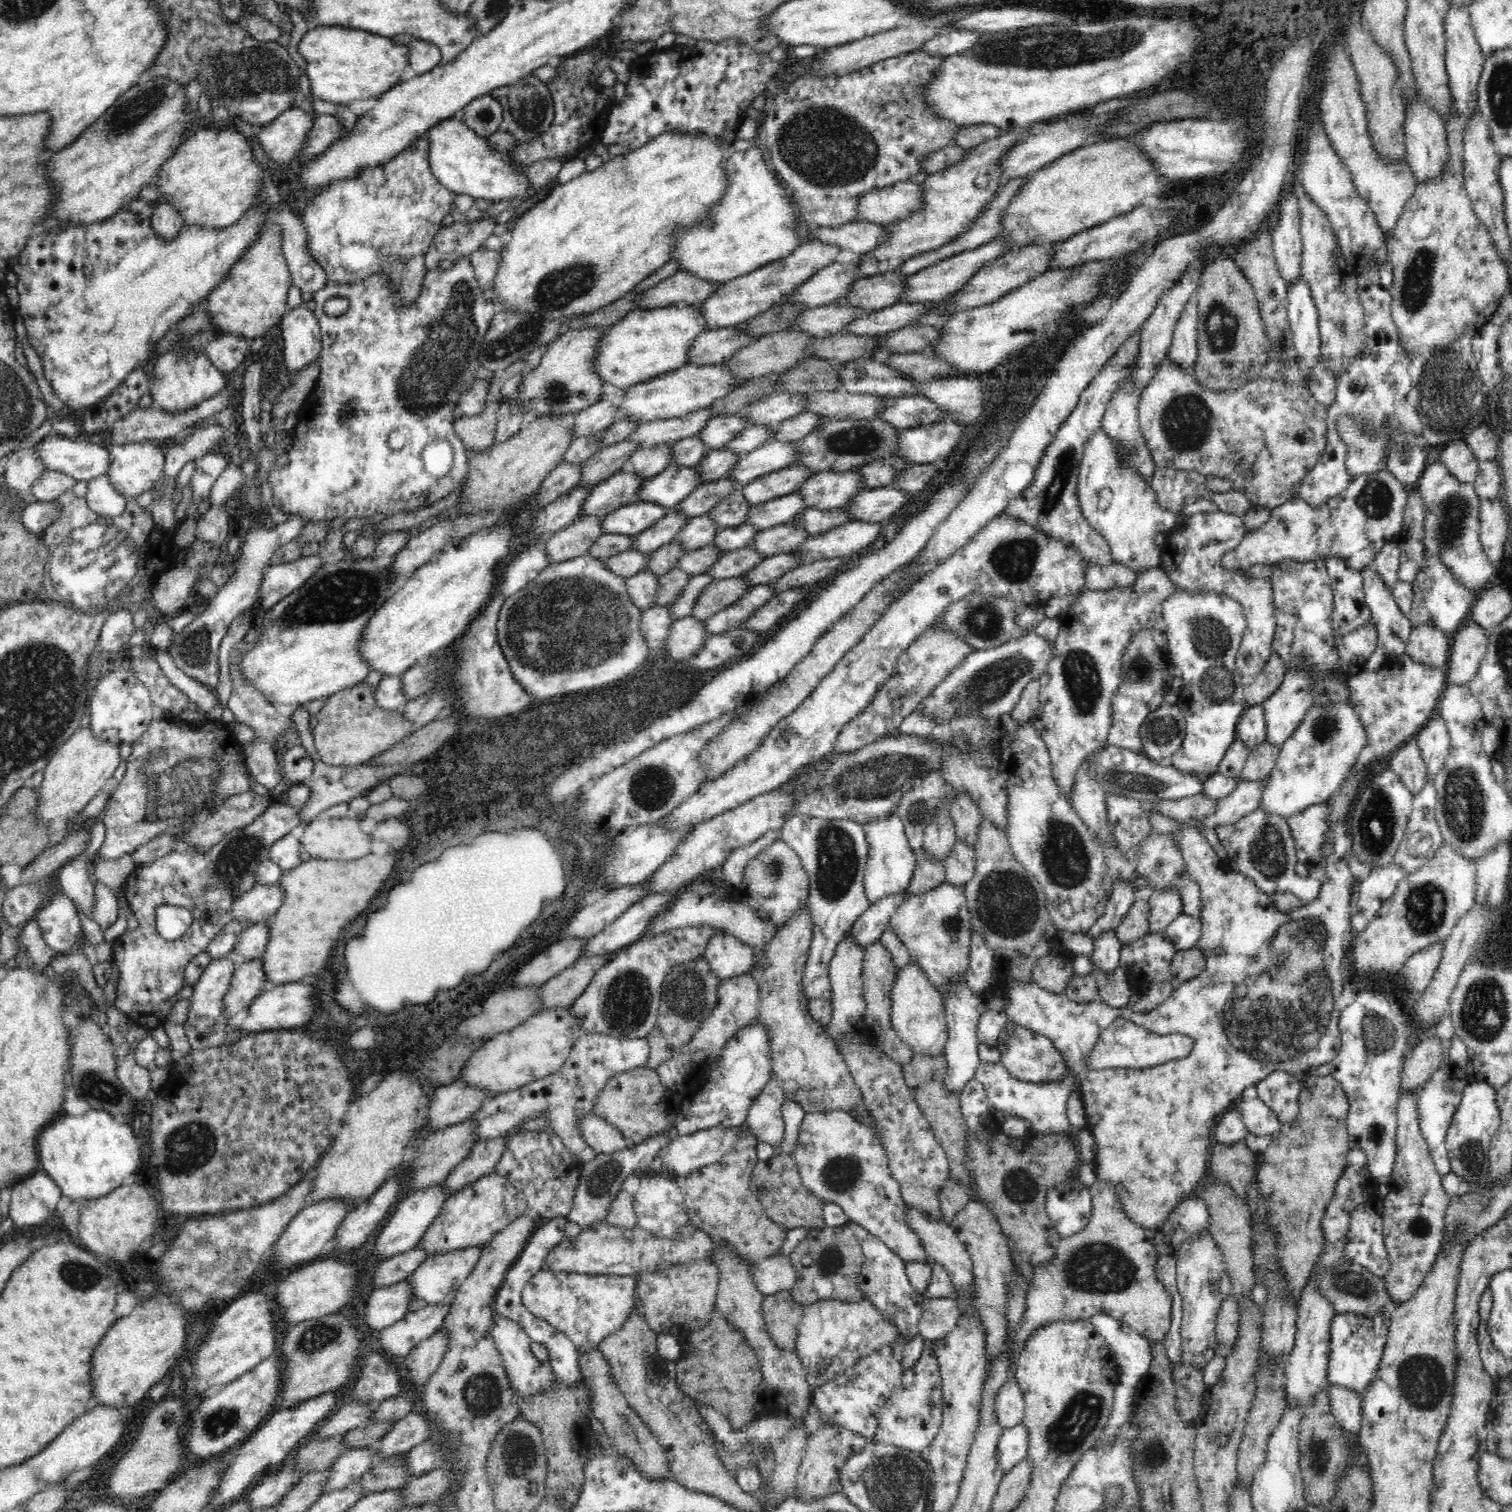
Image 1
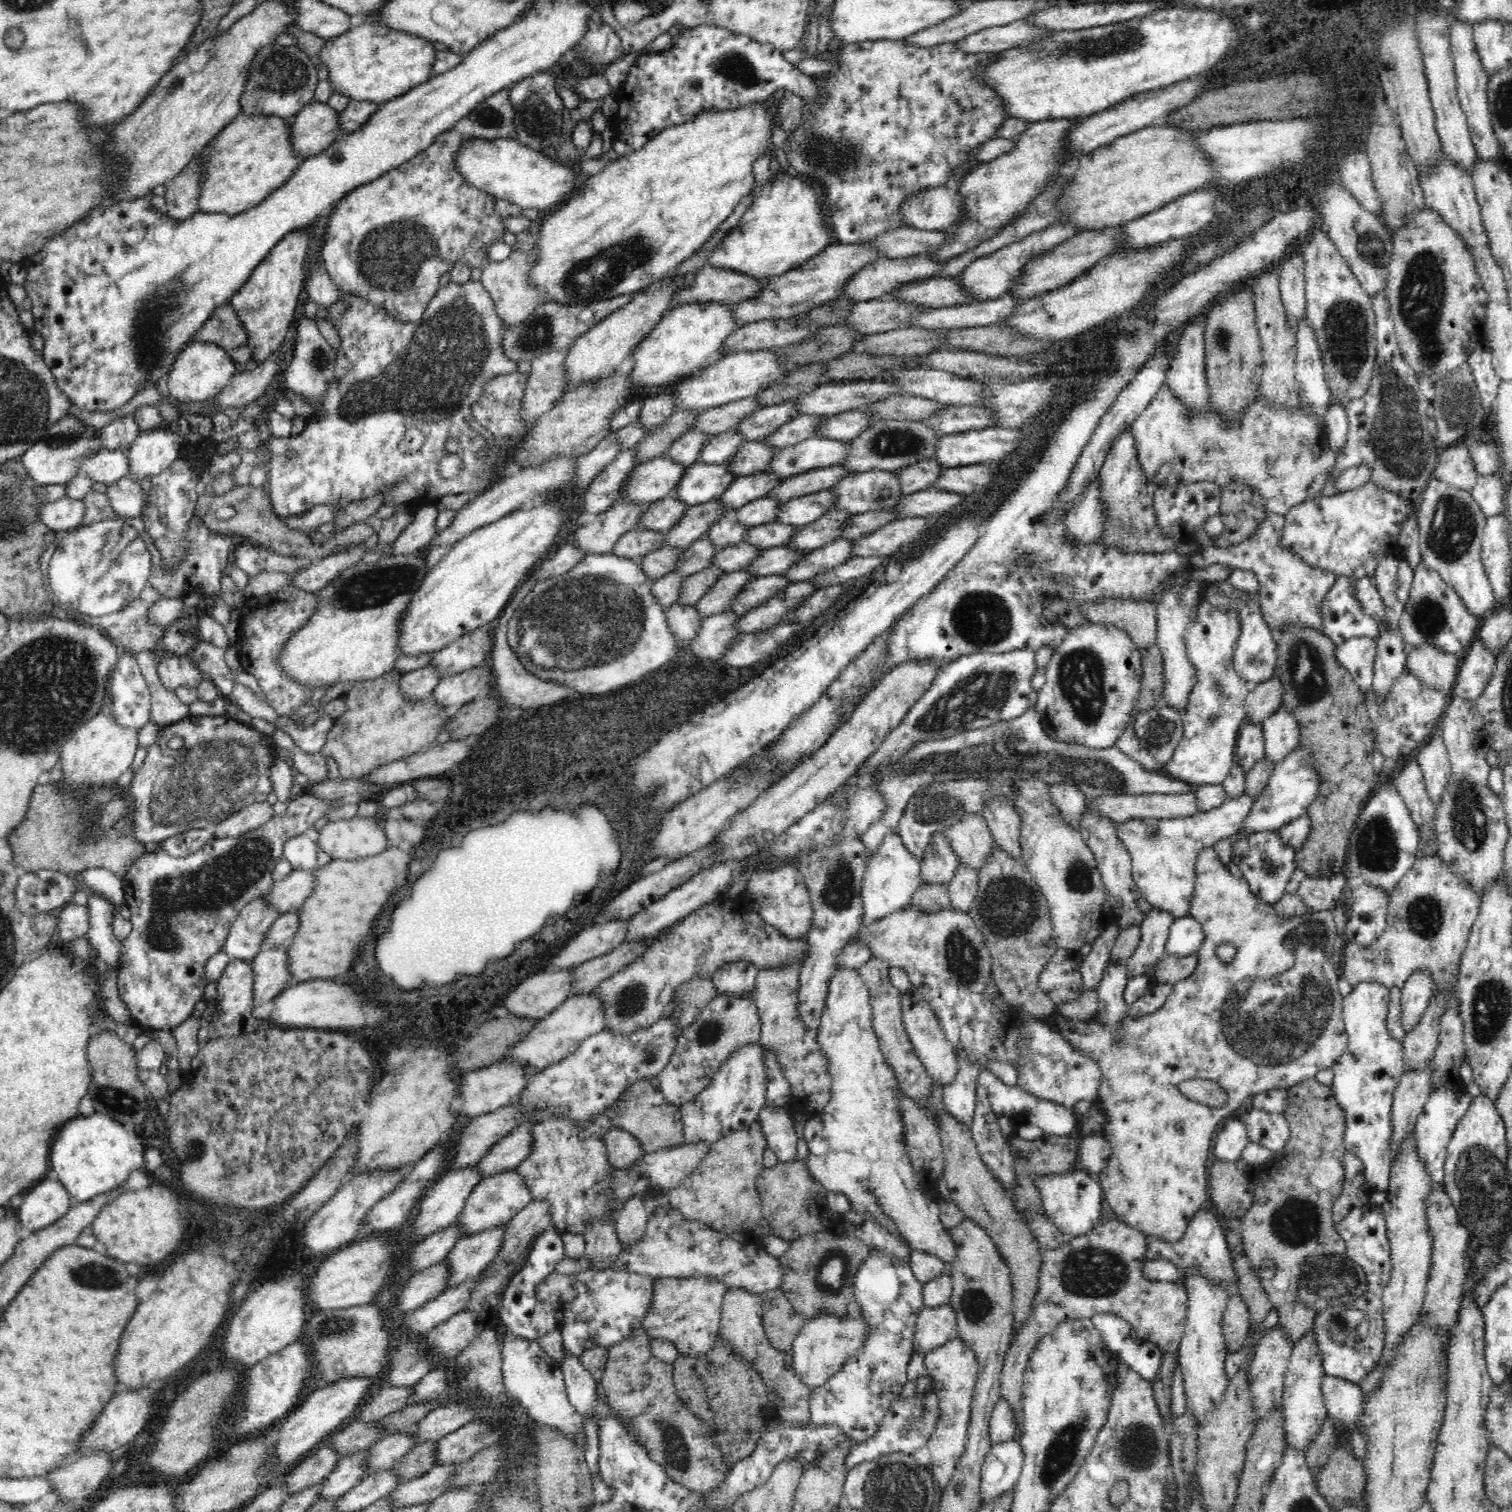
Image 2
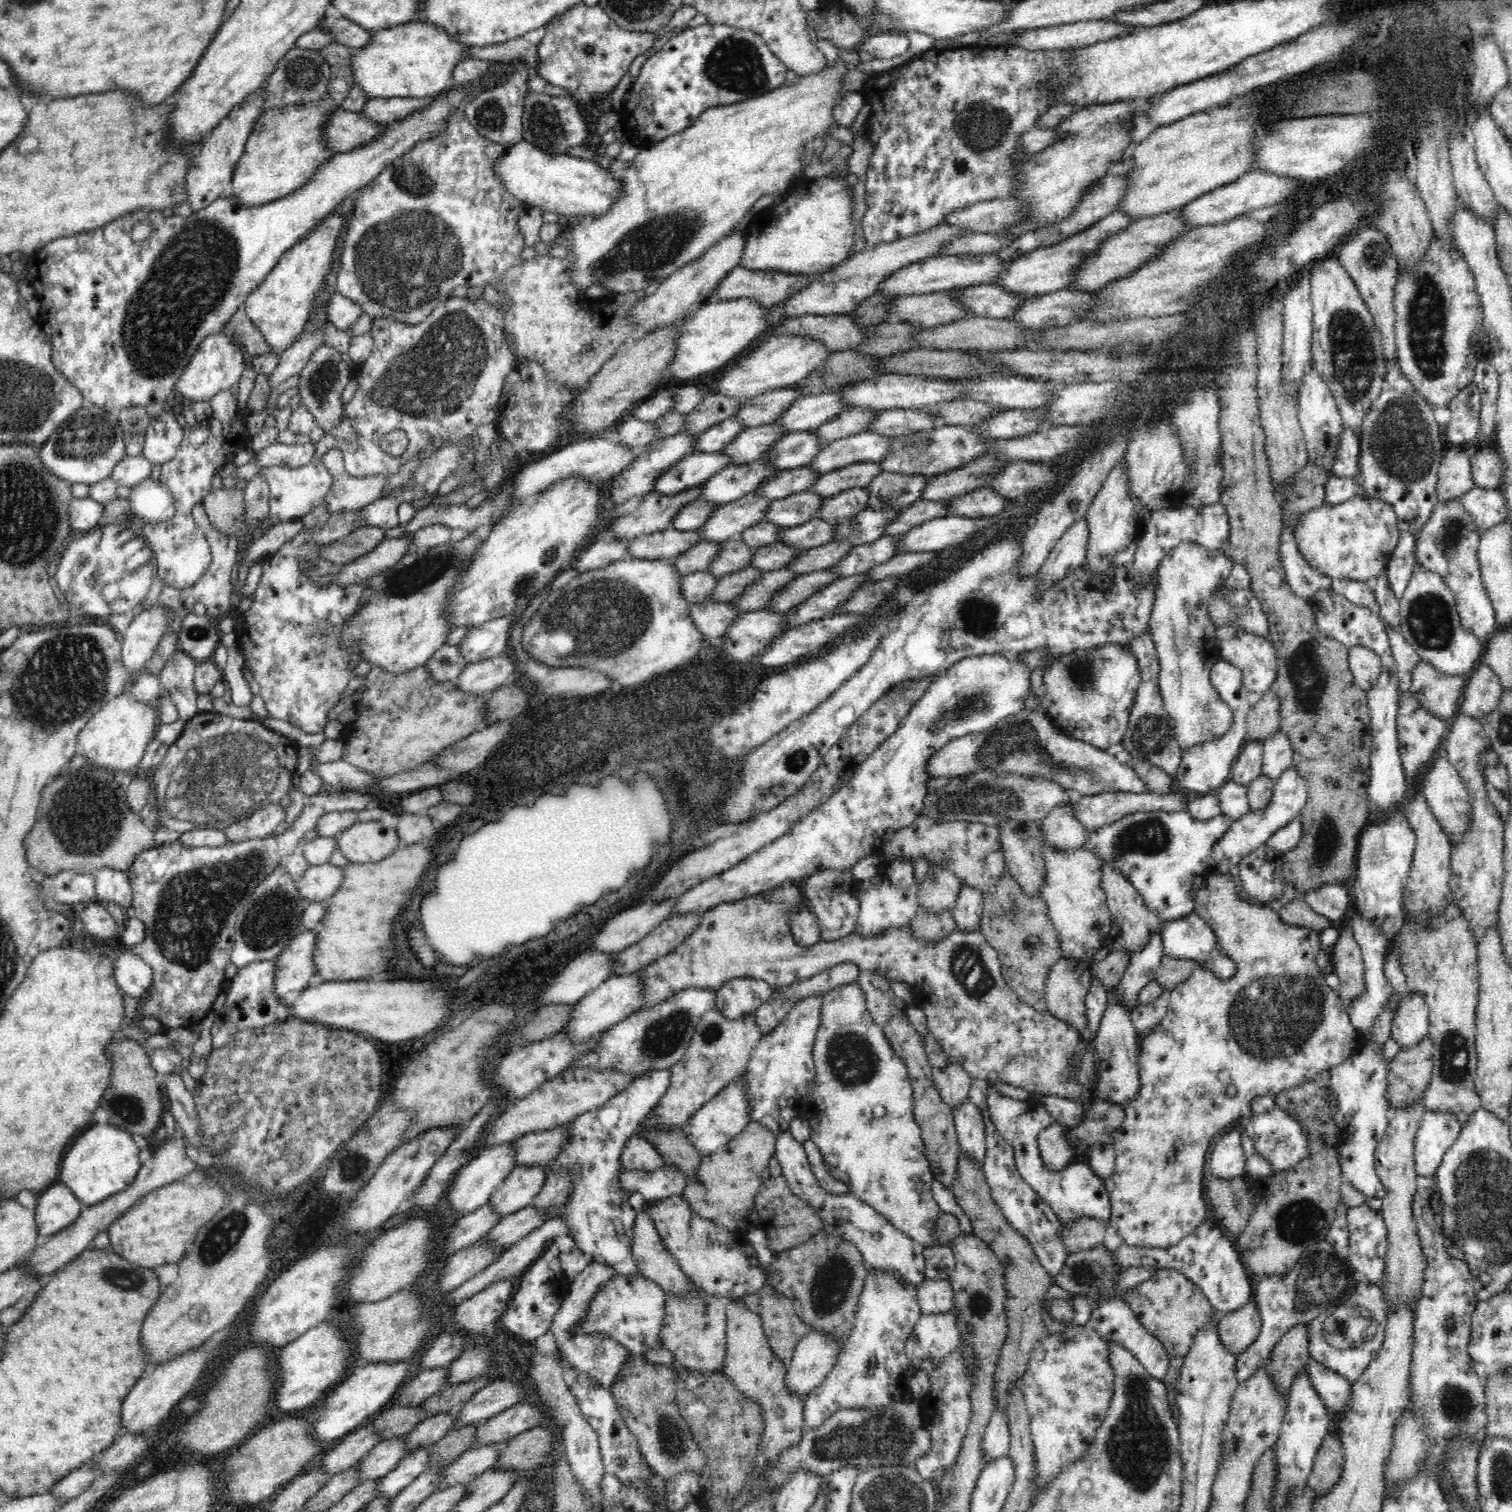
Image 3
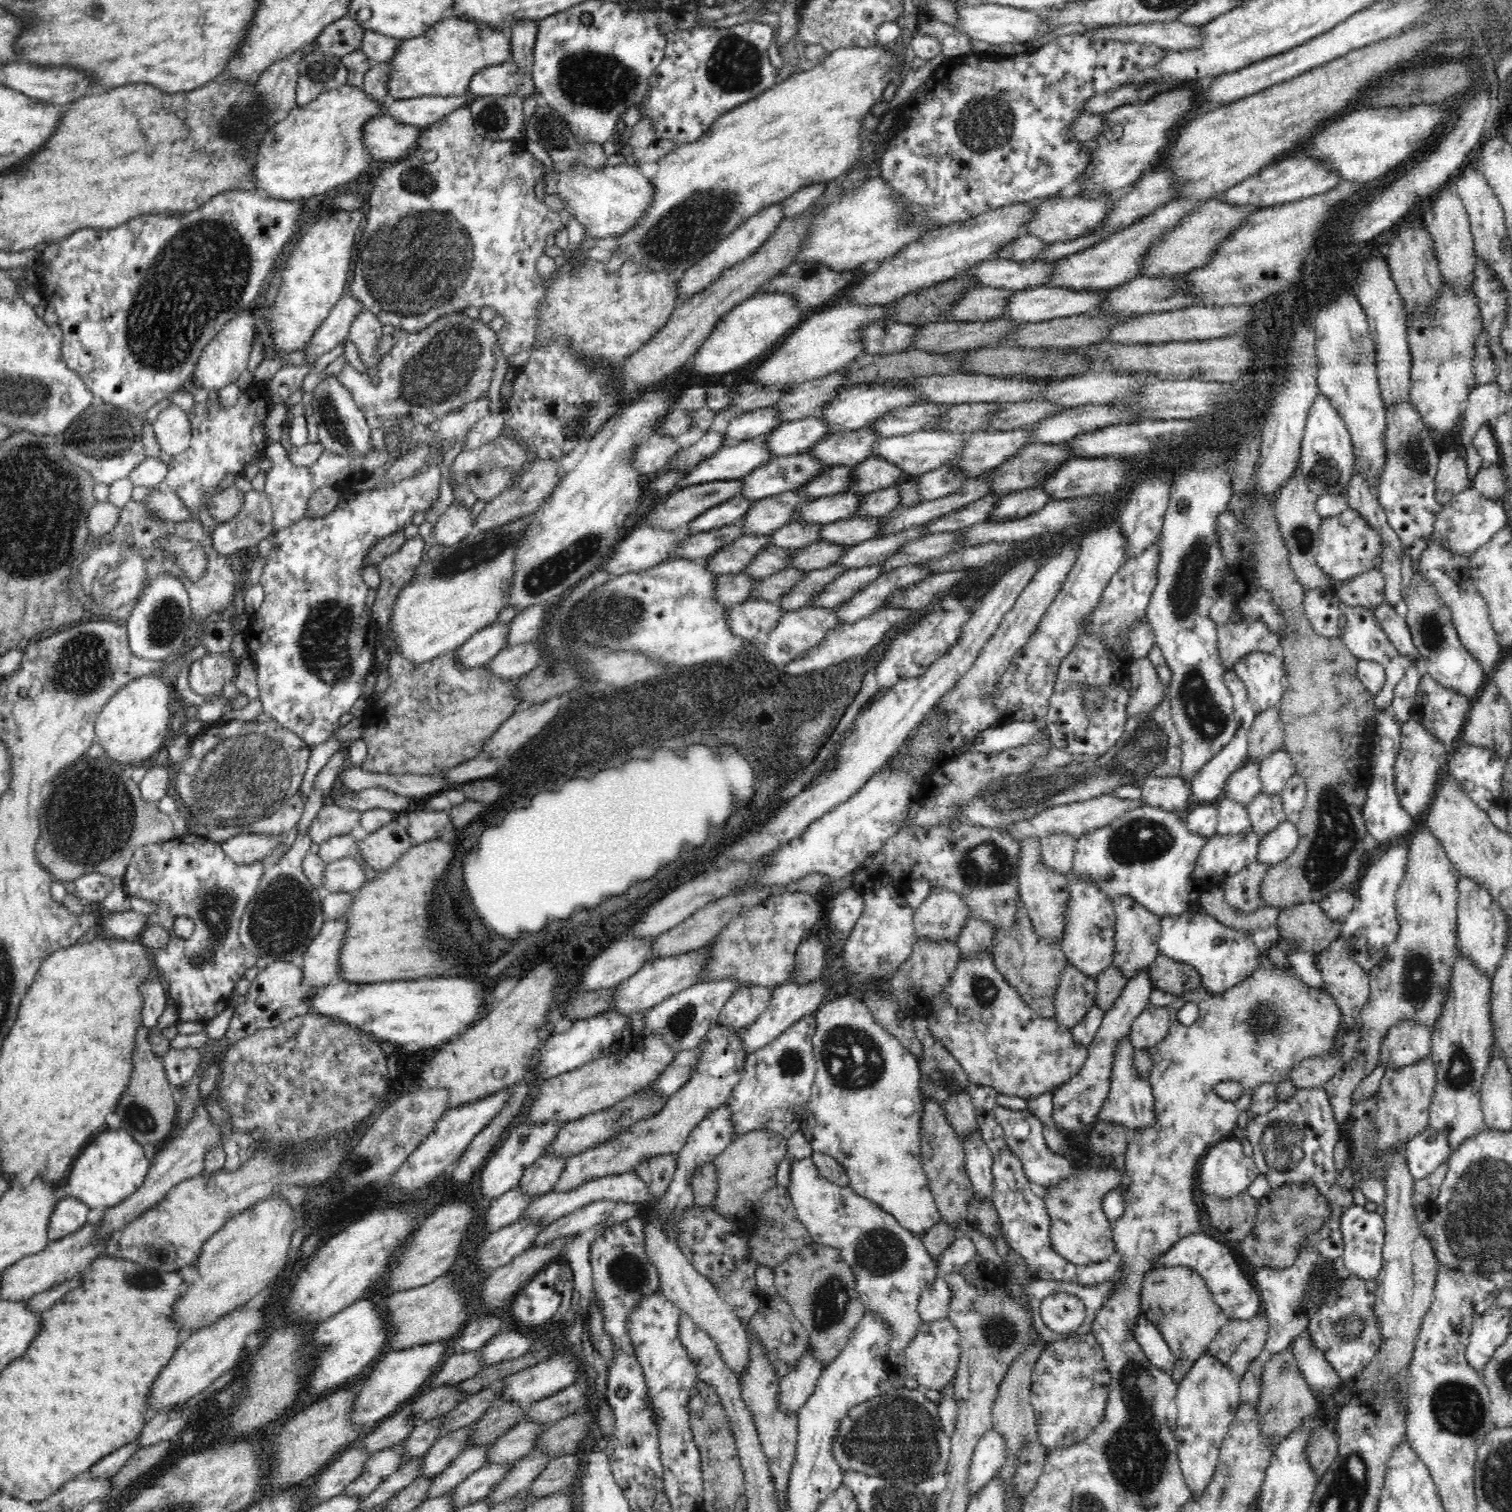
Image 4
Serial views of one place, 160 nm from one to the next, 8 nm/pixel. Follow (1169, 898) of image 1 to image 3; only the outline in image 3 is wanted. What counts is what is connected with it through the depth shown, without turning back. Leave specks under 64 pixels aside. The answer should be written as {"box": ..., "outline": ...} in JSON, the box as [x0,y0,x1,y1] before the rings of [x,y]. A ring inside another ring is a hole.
{"box":[1117,930,1165,1012],"outline":[[[1160,930],[1153,932],[1148,942],[1132,953],[1126,973],[1117,987],[1119,1000],[1131,1012],[1140,1004],[1138,994],[1142,992],[1142,988],[1146,988],[1146,984],[1155,979],[1155,973],[1165,956]]]}

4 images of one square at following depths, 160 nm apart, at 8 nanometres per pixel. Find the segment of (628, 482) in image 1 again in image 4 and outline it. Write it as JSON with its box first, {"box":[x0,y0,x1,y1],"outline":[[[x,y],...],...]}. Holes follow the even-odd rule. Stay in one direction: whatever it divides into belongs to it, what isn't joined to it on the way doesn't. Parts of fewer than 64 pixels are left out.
{"box":[677,440,776,488],"outline":[[[748,440],[729,443],[685,473],[677,486],[682,488],[704,482],[740,480],[772,457],[776,456],[769,454],[763,442],[755,444]]]}

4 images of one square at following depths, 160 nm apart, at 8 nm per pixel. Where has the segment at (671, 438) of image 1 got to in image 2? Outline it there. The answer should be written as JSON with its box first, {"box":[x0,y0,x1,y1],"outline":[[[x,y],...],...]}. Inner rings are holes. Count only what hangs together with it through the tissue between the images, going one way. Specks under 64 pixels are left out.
{"box":[692,397,765,435],"outline":[[[746,397],[704,409],[695,420],[692,430],[712,435],[733,430],[743,418],[764,406],[765,404],[759,404],[755,397]]]}

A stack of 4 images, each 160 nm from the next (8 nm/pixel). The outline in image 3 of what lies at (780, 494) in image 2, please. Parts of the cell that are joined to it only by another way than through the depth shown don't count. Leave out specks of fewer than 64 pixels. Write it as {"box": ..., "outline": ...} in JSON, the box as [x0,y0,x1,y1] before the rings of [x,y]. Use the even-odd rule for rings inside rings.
{"box":[810,462,884,499],"outline":[[[854,462],[854,464],[834,469],[820,476],[810,488],[810,492],[826,499],[840,494],[842,490],[867,488],[872,478],[876,478],[882,471],[884,470],[881,469],[879,463]]]}

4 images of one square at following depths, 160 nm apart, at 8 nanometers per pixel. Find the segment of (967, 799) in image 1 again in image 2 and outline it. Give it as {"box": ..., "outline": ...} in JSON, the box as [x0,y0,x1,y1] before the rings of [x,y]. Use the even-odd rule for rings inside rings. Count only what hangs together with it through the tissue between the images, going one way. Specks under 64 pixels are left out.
{"box":[944,813,996,870],"outline":[[[966,813],[962,820],[944,831],[946,831],[948,843],[958,855],[958,860],[976,870],[985,865],[996,843],[987,820],[980,813]]]}

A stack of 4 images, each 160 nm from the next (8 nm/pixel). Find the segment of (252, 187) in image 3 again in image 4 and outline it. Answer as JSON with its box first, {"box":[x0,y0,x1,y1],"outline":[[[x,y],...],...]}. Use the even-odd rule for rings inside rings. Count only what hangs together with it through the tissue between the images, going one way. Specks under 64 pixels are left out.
{"box":[253,84,385,201],"outline":[[[348,84],[323,92],[316,100],[303,107],[294,107],[287,111],[284,117],[272,124],[272,128],[262,138],[262,144],[257,146],[257,157],[253,166],[255,188],[263,196],[295,201],[324,194],[336,186],[356,180],[360,174],[368,170],[370,160],[373,160],[362,143],[365,122],[382,113],[385,114],[382,104],[370,100],[361,88]]]}

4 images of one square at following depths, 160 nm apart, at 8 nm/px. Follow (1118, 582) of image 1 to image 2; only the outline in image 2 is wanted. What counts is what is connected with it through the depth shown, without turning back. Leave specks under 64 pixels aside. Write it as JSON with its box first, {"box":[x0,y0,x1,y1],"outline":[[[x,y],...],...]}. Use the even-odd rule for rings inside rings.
{"box":[1079,597,1157,654],"outline":[[[1100,597],[1084,603],[1079,611],[1090,623],[1106,622],[1126,630],[1136,643],[1140,654],[1156,643],[1157,607],[1150,601]]]}

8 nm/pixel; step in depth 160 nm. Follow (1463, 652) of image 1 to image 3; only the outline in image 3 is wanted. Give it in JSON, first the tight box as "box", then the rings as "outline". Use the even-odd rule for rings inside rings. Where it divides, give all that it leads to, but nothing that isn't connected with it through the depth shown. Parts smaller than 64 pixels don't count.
{"box":[1460,660,1503,724],"outline":[[[1482,660],[1466,679],[1460,710],[1483,724],[1489,712],[1497,707],[1503,691],[1502,685],[1496,673]]]}

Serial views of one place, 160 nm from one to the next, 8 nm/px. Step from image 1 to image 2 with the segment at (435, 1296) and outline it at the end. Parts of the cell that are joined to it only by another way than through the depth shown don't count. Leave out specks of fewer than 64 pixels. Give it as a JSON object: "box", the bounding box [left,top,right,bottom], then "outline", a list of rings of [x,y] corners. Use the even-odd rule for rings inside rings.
{"box":[443,1226,504,1286],"outline":[[[504,1226],[462,1237],[443,1260],[449,1270],[447,1286],[474,1280],[490,1264],[504,1244]]]}

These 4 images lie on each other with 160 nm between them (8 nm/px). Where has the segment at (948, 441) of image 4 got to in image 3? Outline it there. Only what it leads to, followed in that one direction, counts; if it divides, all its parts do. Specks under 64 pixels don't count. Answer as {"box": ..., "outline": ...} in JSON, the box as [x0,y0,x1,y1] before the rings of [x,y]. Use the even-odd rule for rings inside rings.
{"box":[809,431,891,475],"outline":[[[864,431],[860,434],[822,443],[809,468],[822,475],[854,462],[878,463],[891,449],[889,437]]]}

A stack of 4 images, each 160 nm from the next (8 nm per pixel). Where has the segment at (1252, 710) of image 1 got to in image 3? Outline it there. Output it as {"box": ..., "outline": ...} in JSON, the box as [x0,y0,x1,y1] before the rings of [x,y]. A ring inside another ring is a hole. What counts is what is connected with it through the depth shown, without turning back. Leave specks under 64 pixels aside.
{"box":[1230,738,1263,787],"outline":[[[1247,738],[1234,761],[1230,779],[1234,783],[1248,787],[1254,778],[1260,776],[1263,768],[1263,744]]]}

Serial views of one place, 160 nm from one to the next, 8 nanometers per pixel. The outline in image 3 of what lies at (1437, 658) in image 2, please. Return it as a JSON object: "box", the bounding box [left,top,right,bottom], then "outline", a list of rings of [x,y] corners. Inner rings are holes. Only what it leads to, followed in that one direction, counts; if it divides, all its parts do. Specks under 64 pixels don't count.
{"box":[1409,661,1467,724],"outline":[[[1420,661],[1414,667],[1409,690],[1422,707],[1448,724],[1460,710],[1463,688],[1467,679],[1438,671],[1430,661]]]}

